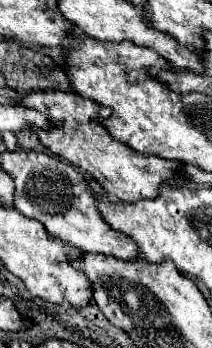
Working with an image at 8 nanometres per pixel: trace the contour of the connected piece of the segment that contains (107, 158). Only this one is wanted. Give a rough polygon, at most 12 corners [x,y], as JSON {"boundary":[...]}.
{"boundary":[[74,92],[20,104],[54,122],[48,150],[122,202],[156,198],[180,162],[136,154],[98,118],[112,110]]}

